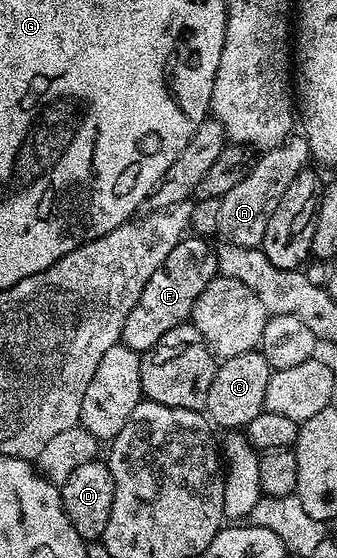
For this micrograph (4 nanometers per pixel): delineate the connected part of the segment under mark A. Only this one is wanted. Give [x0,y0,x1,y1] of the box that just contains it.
[218,136,311,247]

